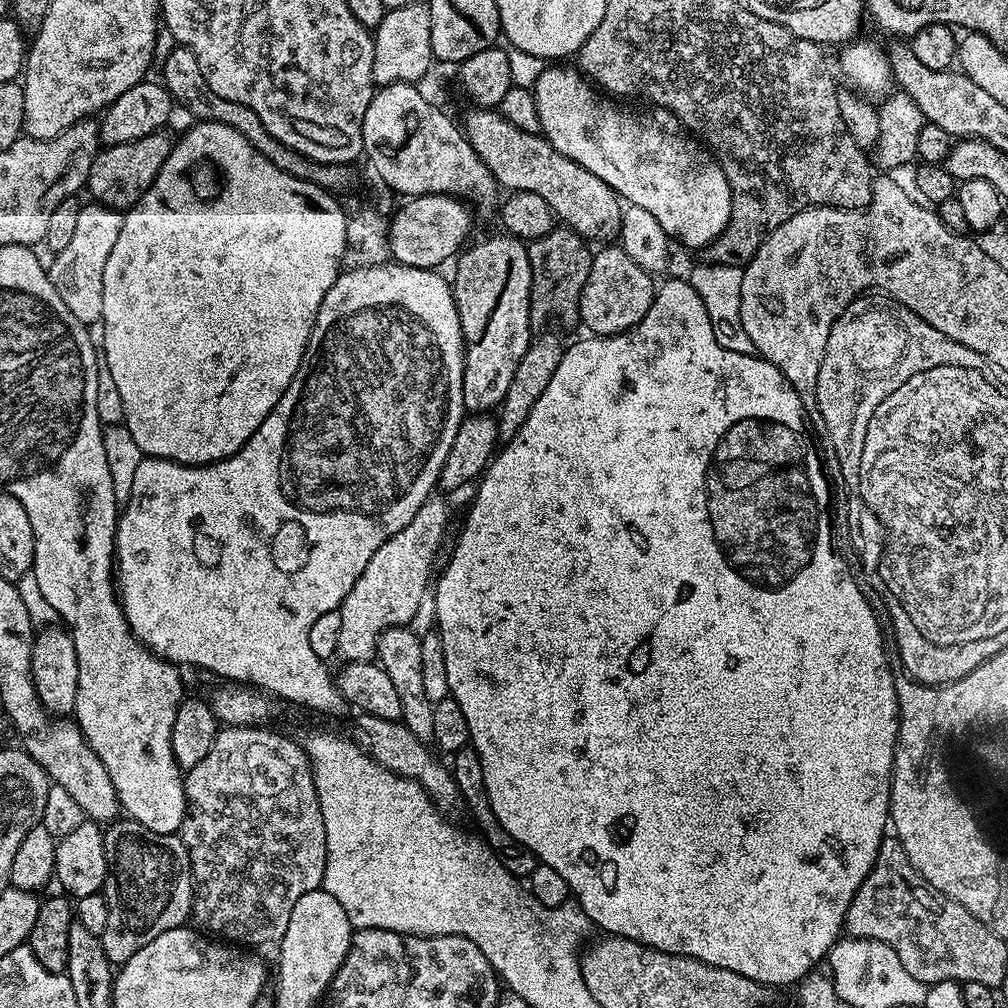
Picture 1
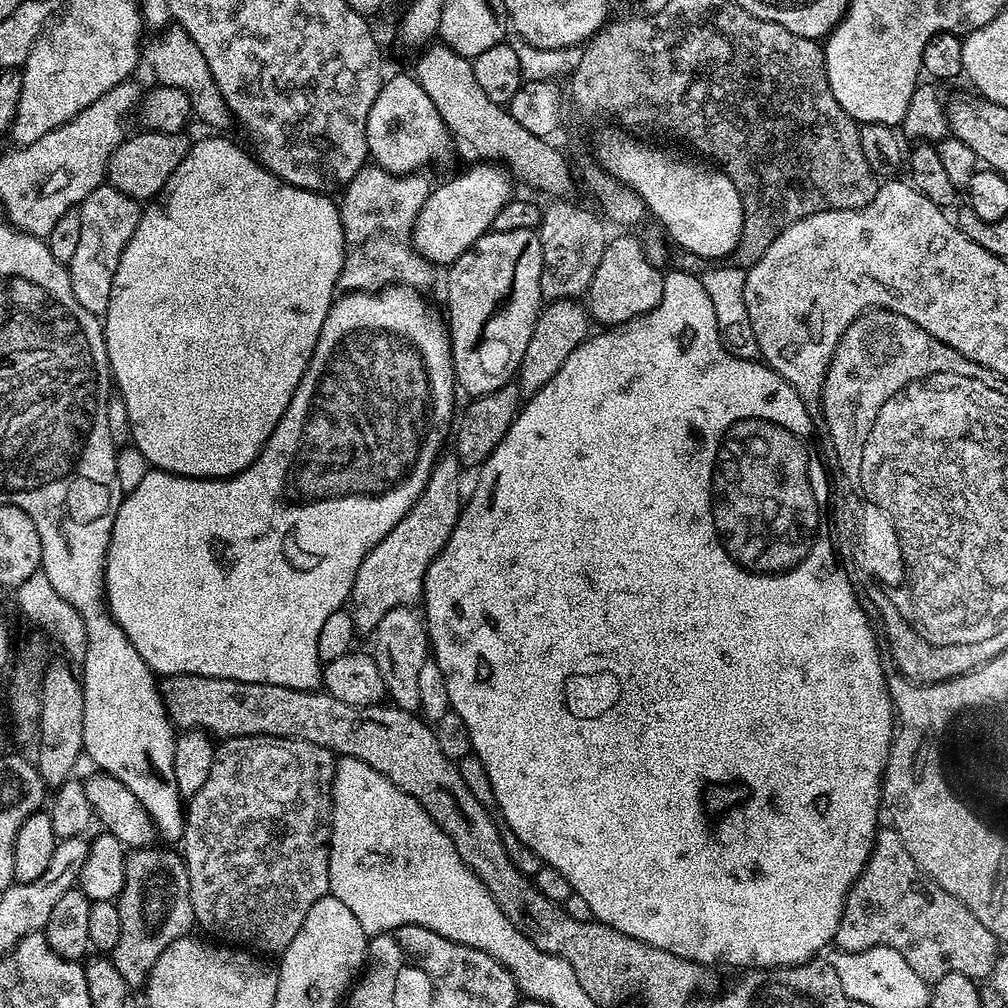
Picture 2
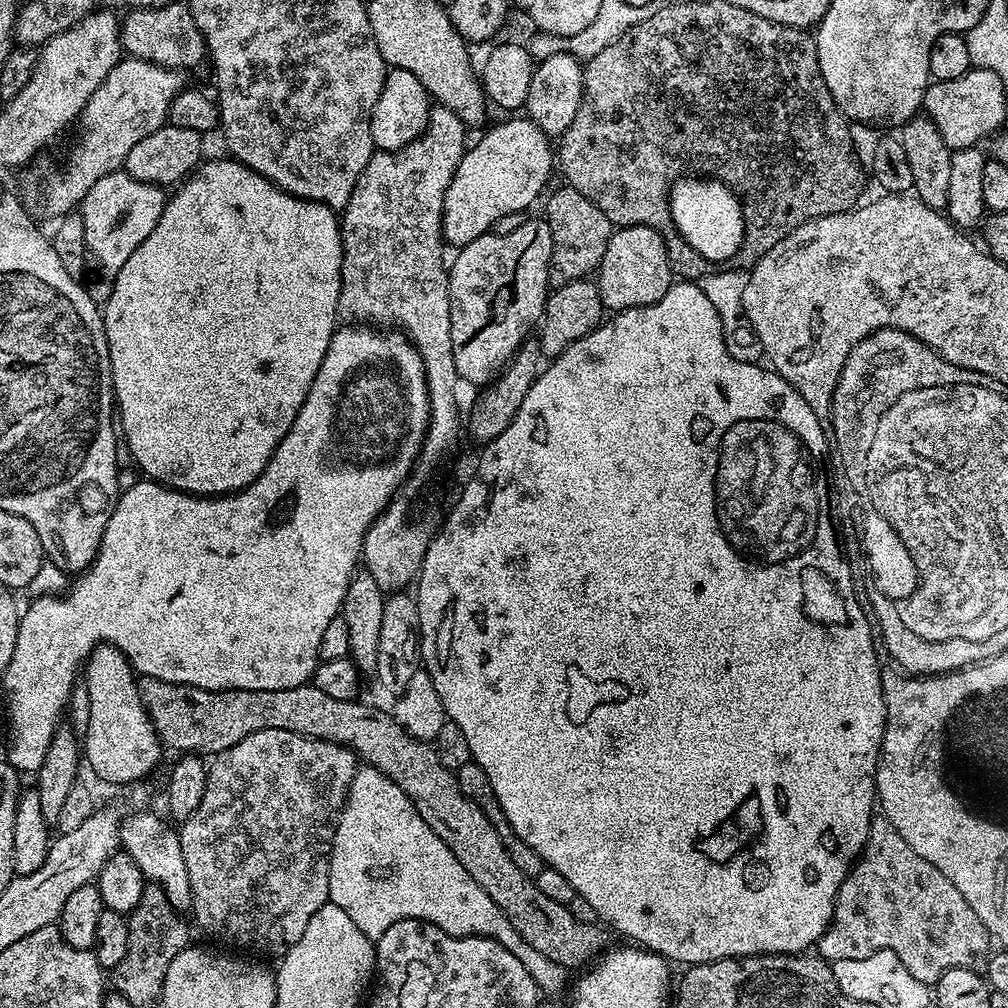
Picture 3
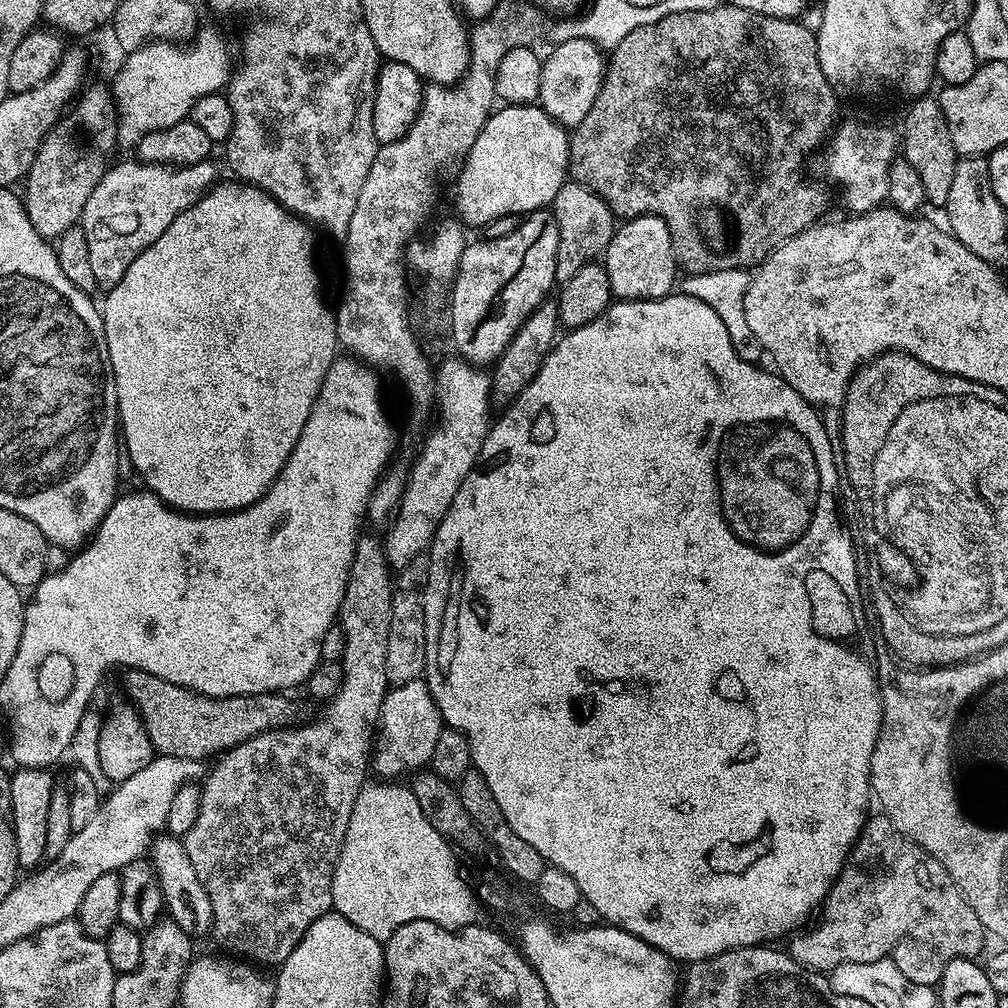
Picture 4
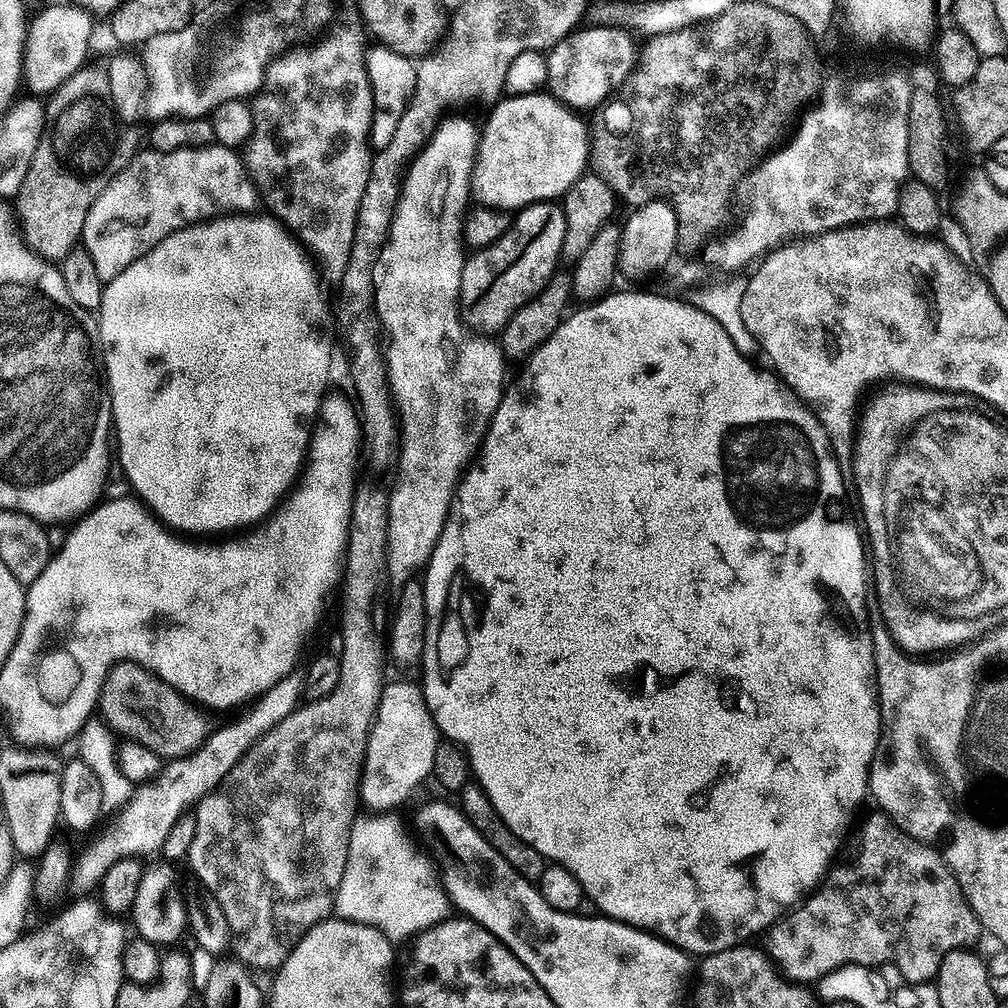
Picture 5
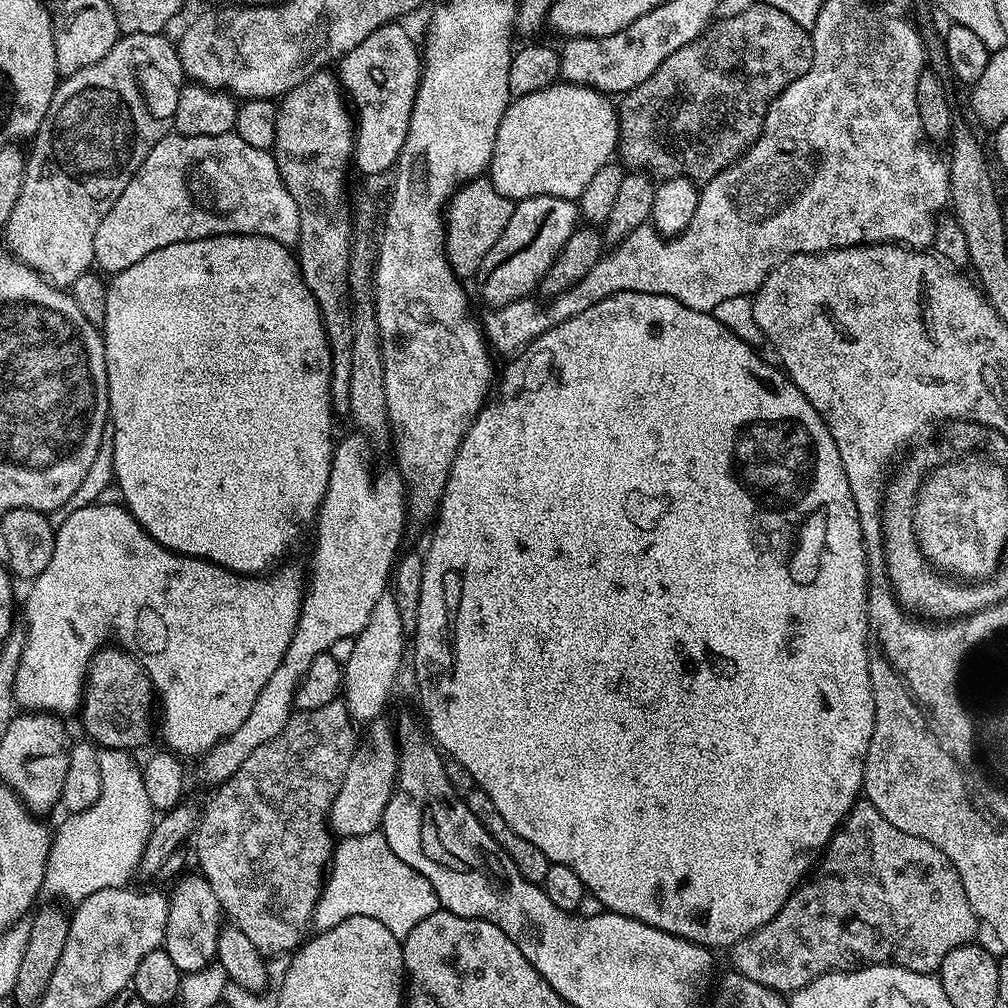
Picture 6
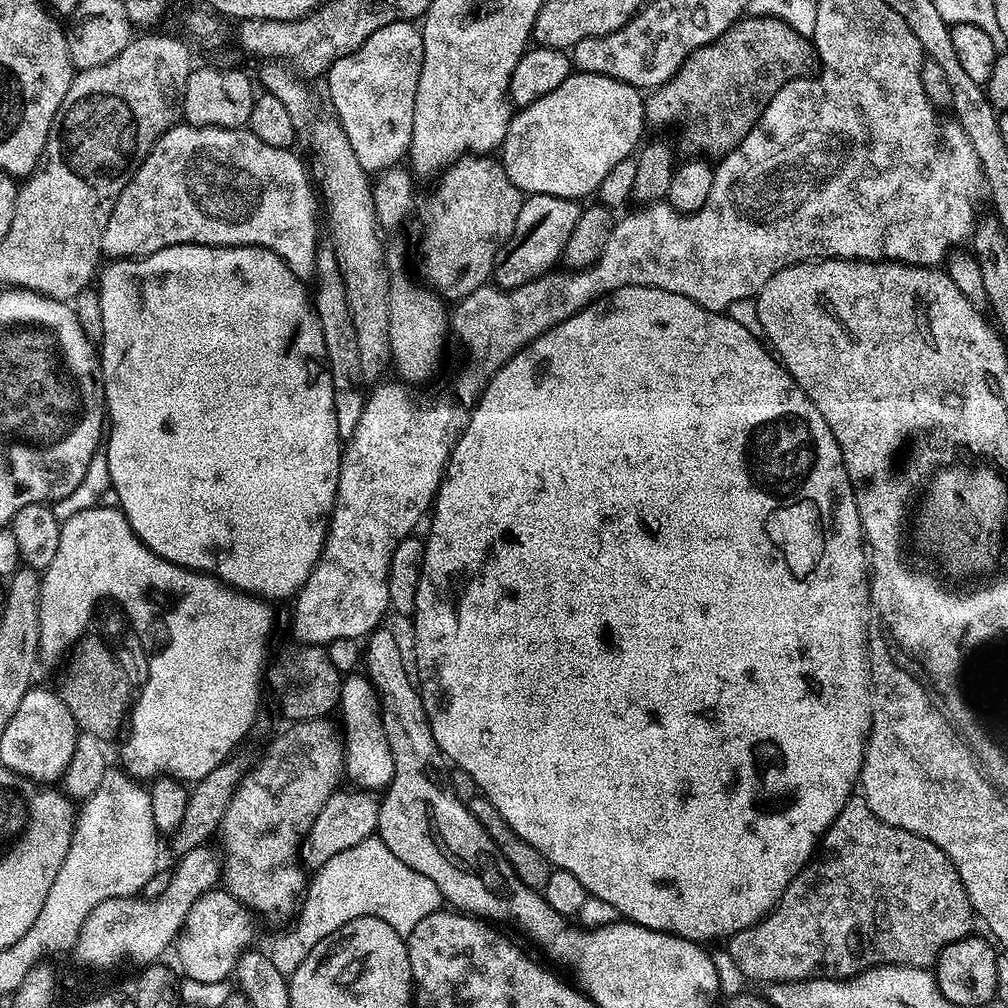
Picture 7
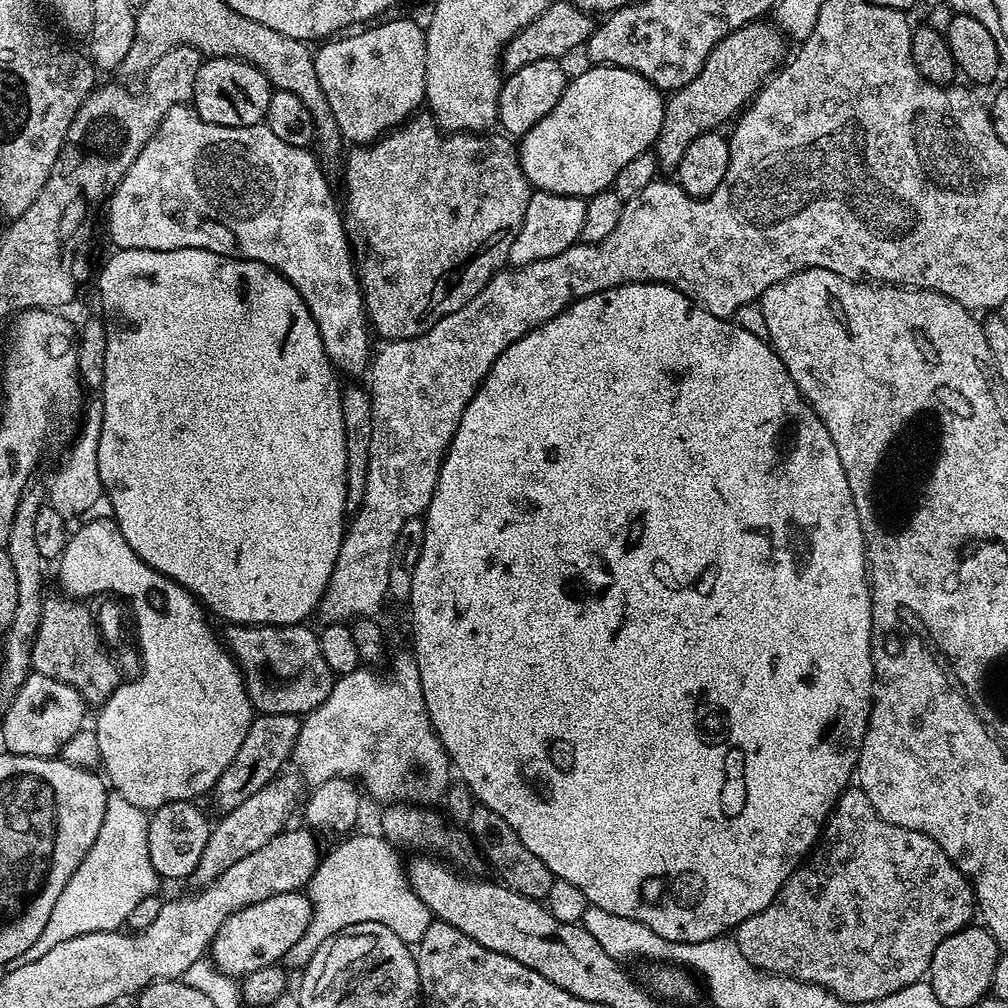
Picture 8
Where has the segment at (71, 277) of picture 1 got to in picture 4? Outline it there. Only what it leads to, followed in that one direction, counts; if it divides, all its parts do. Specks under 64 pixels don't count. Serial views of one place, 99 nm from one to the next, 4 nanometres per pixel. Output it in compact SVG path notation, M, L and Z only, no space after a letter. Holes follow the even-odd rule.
M131 158L125 164L121 162L113 163L108 169L107 174L94 186L94 194L86 198L84 215L82 217L82 227L86 234L86 243L90 245L90 263L94 278L101 289L107 290L113 288L118 282L122 282L122 274L130 270L130 262L146 250L174 222L178 214L182 214L194 202L198 202L205 196L205 193L217 183L216 168L212 165L211 159L203 160L197 164L187 166L173 166L171 164L145 164L139 159Z

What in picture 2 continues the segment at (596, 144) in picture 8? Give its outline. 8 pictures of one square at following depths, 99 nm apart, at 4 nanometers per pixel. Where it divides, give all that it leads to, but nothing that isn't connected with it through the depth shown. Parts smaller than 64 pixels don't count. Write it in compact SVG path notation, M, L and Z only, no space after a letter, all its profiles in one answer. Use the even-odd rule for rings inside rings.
M476 162L473 168L465 170L461 176L456 176L453 180L448 180L445 184L437 183L433 187L431 194L426 198L422 210L416 219L416 225L412 227L412 246L419 256L425 256L429 264L433 266L451 266L454 261L467 250L479 236L492 228L494 218L498 210L502 210L513 199L512 184L514 180L503 167L492 162Z

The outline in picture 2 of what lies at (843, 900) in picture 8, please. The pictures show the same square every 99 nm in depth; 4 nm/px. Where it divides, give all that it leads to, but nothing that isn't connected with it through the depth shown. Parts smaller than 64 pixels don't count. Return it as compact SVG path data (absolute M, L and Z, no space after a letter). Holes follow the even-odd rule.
M891 826L877 831L876 843L872 845L866 866L848 892L834 944L842 952L861 952L878 946L893 948L906 958L906 962L910 962L914 974L929 982L938 981L946 974L962 974L977 982L987 981L998 955L998 941L993 932L986 930L986 926L982 926L982 922L978 922L978 918L974 918L974 914L970 914L970 910L954 898L954 894L942 890L942 886L924 875Z

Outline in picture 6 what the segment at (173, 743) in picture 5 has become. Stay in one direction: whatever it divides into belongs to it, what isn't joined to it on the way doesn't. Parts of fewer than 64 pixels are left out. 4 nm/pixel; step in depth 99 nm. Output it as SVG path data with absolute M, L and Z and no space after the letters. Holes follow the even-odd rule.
M105 646L94 653L88 664L88 675L84 677L84 695L78 709L79 716L88 731L87 739L101 749L133 750L142 747L154 736L154 689L152 679L140 661L119 646Z

